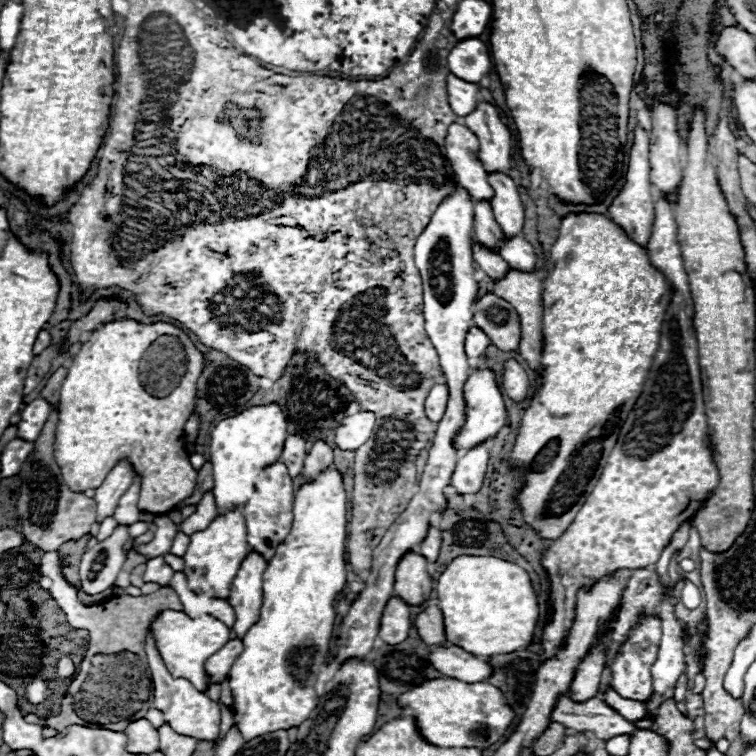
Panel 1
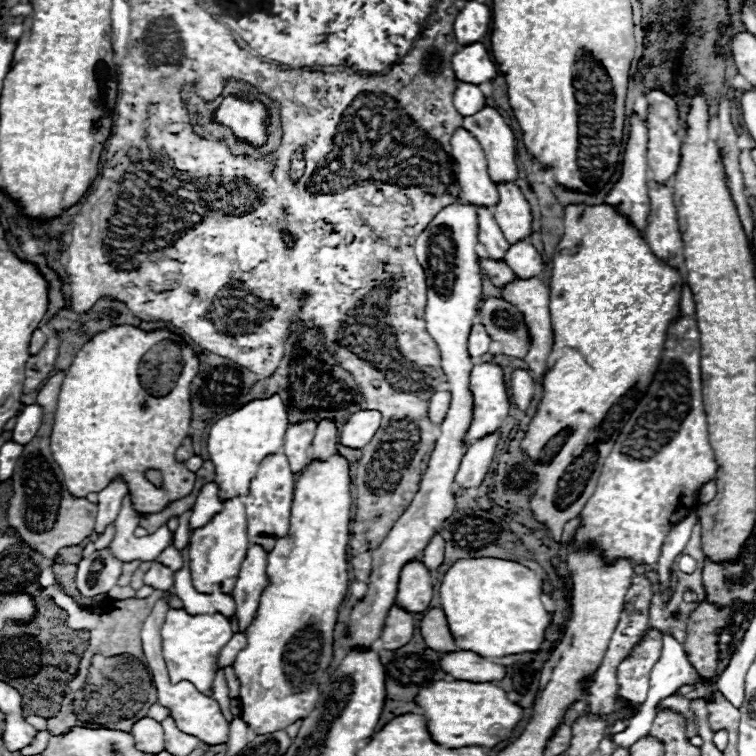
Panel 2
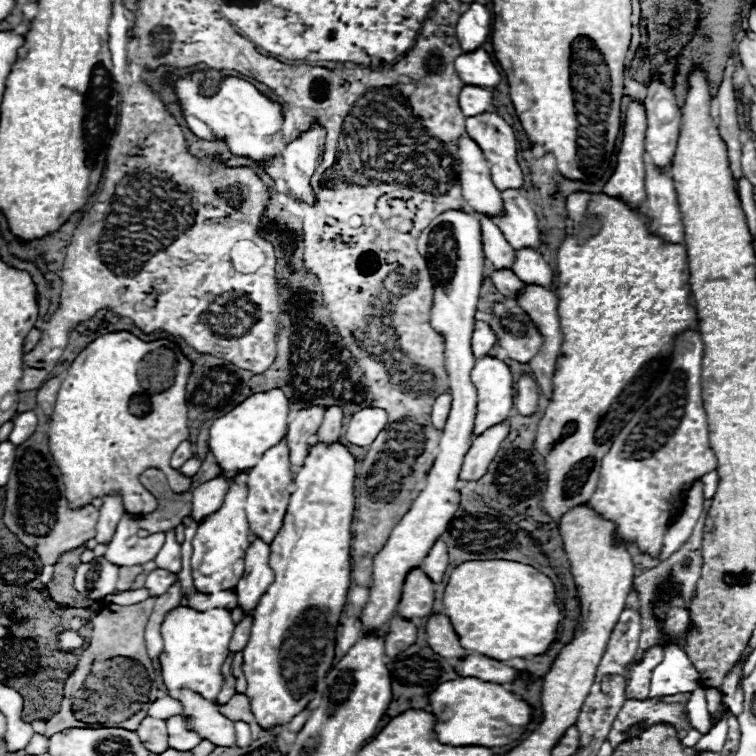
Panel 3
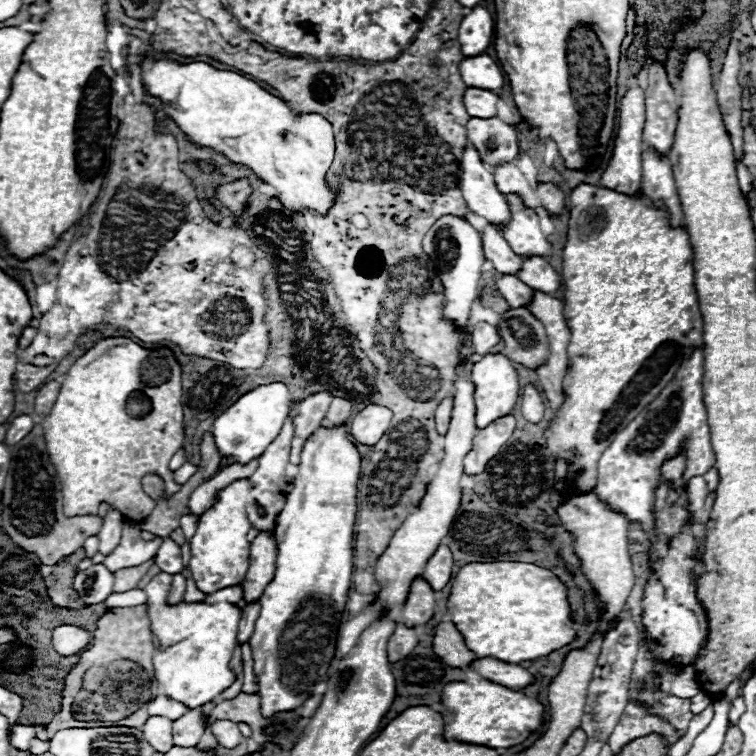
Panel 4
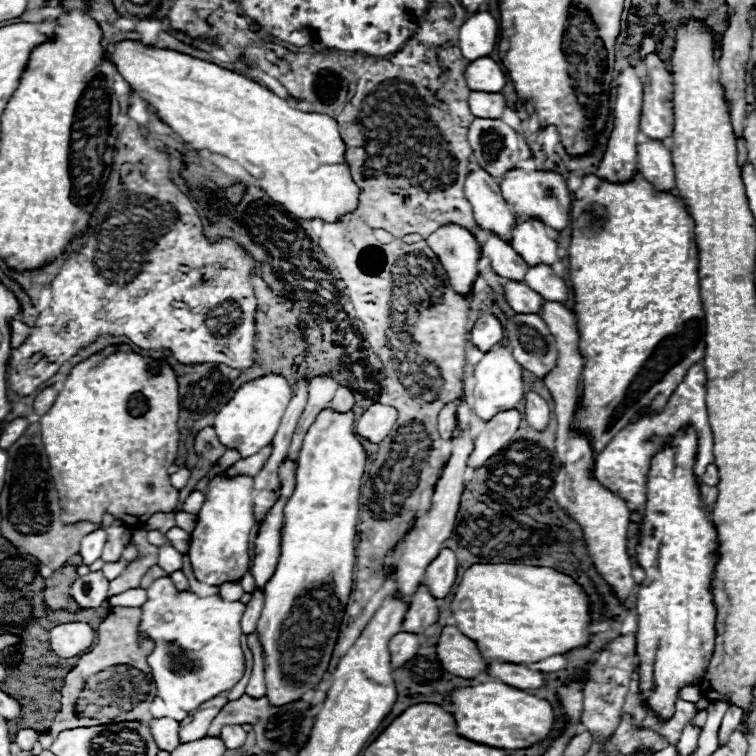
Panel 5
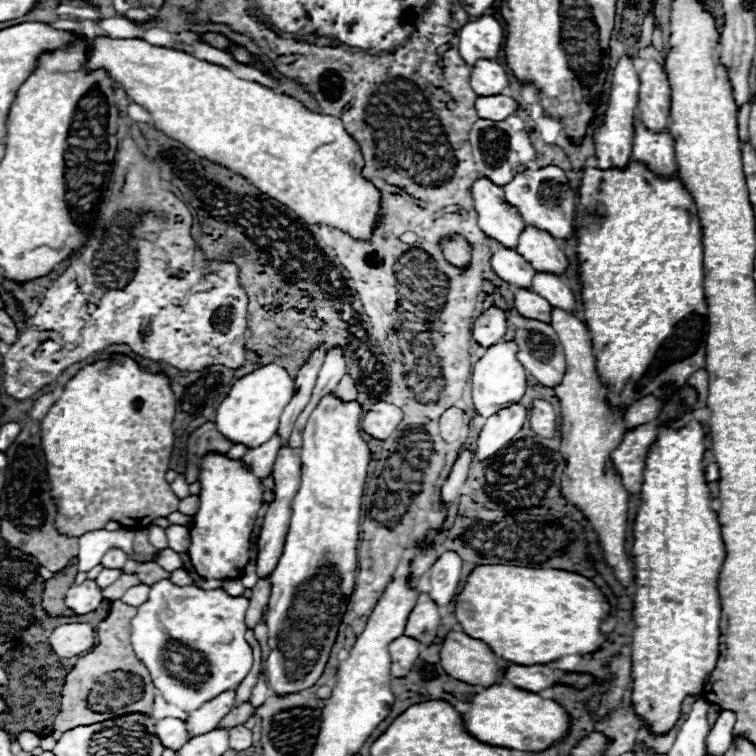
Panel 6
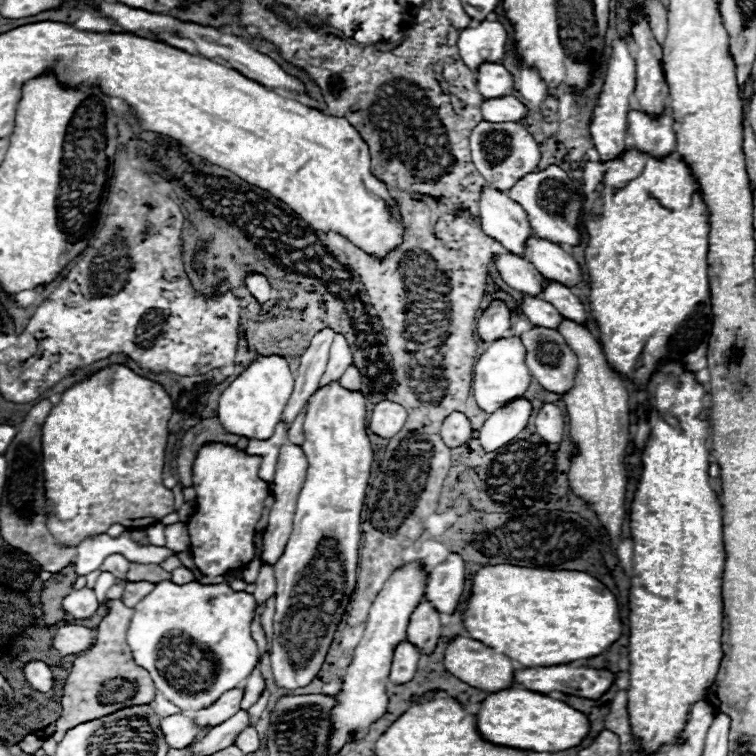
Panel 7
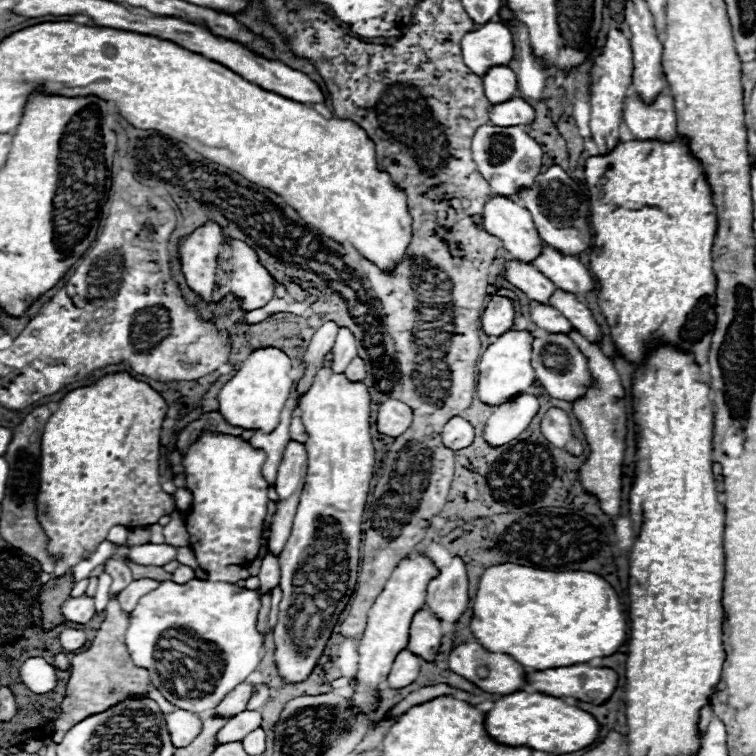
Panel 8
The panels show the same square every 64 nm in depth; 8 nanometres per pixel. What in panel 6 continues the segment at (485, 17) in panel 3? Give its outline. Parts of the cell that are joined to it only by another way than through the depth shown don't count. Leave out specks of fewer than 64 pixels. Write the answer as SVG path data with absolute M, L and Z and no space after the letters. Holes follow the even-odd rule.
M484 14L462 26L458 50L460 56L466 60L466 64L474 66L482 58L496 60L498 52L502 50L502 42L504 42L504 28L494 16Z

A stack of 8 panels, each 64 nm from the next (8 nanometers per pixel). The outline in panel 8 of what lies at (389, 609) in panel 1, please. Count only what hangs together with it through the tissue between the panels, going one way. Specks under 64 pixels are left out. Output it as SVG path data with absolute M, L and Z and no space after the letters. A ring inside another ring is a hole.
M402 650L398 654L398 658L394 660L386 682L388 682L390 688L398 690L398 688L412 684L418 678L418 672L420 672L420 658L410 654L408 650Z

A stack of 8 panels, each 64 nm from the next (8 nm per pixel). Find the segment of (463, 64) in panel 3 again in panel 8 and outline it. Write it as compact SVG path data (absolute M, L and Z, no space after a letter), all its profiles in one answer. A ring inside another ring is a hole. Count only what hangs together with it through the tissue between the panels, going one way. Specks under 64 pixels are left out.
M508 66L490 68L482 80L484 80L484 94L492 104L500 104L518 96L516 74Z

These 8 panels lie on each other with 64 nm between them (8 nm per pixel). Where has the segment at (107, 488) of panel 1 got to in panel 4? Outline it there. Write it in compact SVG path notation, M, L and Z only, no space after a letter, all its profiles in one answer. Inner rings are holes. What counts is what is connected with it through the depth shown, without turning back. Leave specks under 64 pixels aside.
M108 510L104 522L102 522L102 528L98 532L100 536L100 552L104 556L108 556L110 552L114 552L114 548L120 544L120 534L122 534L122 522L124 522L124 516L118 512L118 510Z

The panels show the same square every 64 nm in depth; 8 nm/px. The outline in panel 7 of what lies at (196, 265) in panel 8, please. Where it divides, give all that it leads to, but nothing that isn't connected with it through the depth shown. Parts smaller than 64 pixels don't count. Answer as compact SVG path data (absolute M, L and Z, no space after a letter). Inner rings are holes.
M252 272L252 274L246 276L244 282L246 282L248 292L250 292L260 304L264 304L266 300L270 300L272 294L274 294L274 290L272 290L272 286L270 286L270 282L268 282L268 278L266 278L264 274Z

